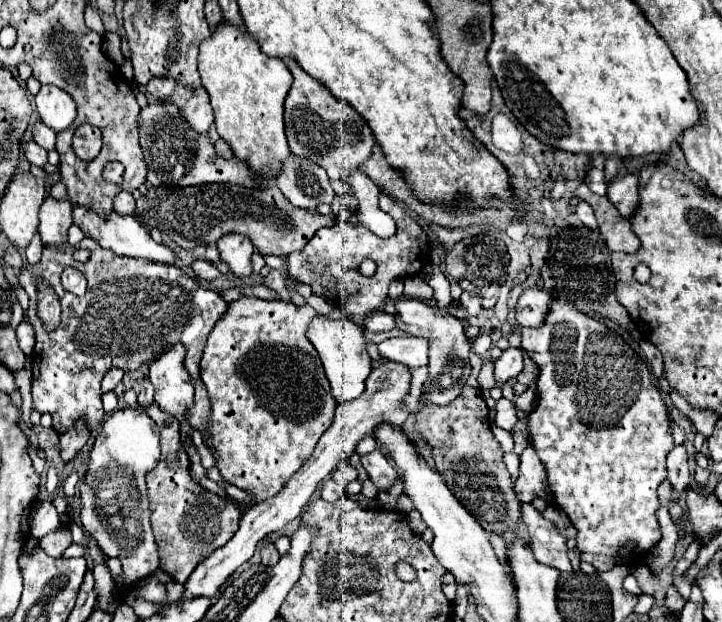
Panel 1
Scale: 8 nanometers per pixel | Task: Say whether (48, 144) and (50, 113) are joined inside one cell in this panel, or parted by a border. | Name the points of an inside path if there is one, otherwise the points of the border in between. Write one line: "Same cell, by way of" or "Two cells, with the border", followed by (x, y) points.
Two cells, with the border (40, 120), (47, 124), (47, 126), (50, 126), (56, 133)

